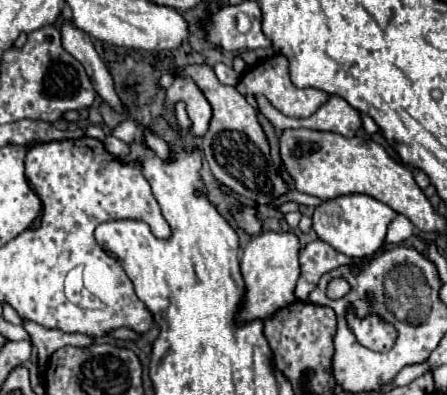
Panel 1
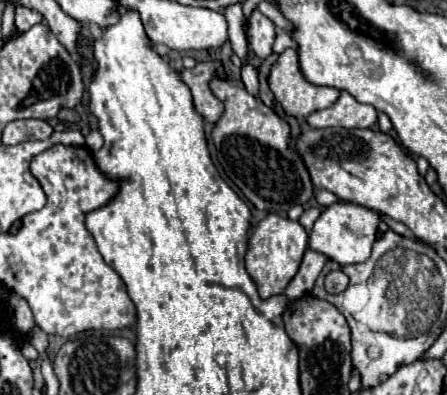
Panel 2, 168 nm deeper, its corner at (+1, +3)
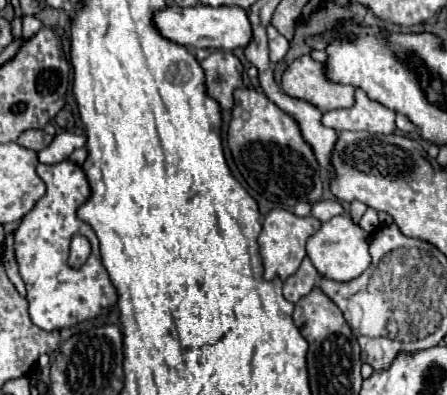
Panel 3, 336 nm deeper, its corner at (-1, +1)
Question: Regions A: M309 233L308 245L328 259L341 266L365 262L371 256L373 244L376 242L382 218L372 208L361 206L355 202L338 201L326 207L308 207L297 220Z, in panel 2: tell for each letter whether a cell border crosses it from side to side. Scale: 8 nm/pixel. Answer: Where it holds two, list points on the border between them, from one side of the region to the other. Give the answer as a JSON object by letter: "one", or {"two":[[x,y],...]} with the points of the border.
{"A":{"two":[[322,208],[319,216],[313,222],[310,232]]}}

